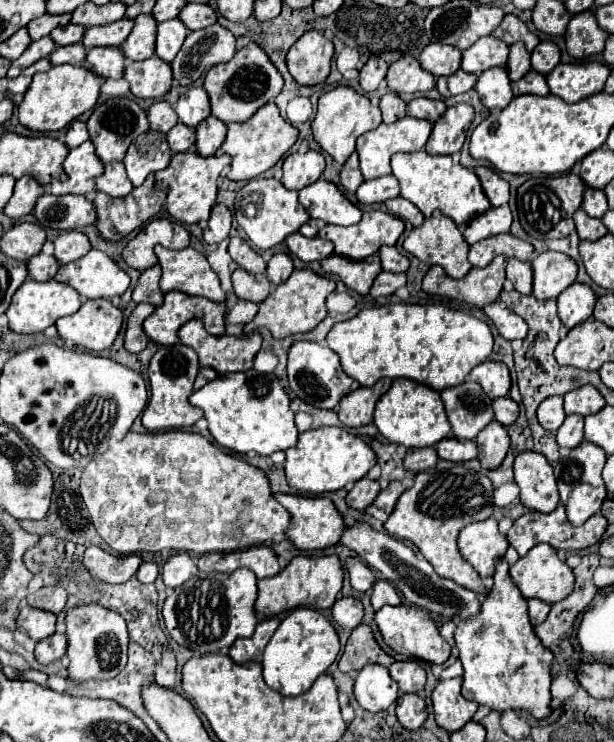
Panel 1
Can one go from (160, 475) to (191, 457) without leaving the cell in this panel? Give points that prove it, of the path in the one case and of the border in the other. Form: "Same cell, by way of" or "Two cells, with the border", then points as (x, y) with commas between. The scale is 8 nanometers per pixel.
Same cell, by way of (169, 452)

